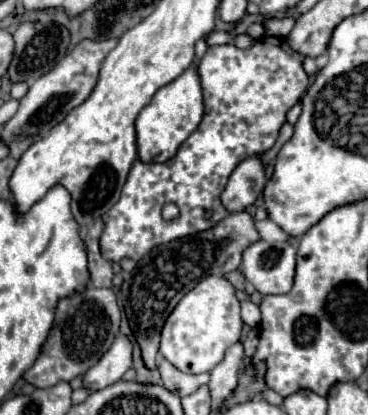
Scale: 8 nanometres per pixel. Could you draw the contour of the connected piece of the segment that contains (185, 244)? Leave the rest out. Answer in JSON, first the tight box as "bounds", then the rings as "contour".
{"bounds":[121,212,259,368],"contour":[[[233,212],[225,216],[213,228],[173,240],[169,244],[161,244],[145,254],[133,272],[125,274],[121,286],[121,298],[127,312],[127,320],[131,324],[133,336],[141,346],[143,362],[147,368],[155,368],[155,356],[159,350],[161,328],[169,316],[169,312],[177,306],[181,296],[195,288],[195,284],[205,276],[223,276],[231,270],[237,270],[241,264],[243,250],[259,240],[259,232],[255,228],[255,220],[249,212]]]}

